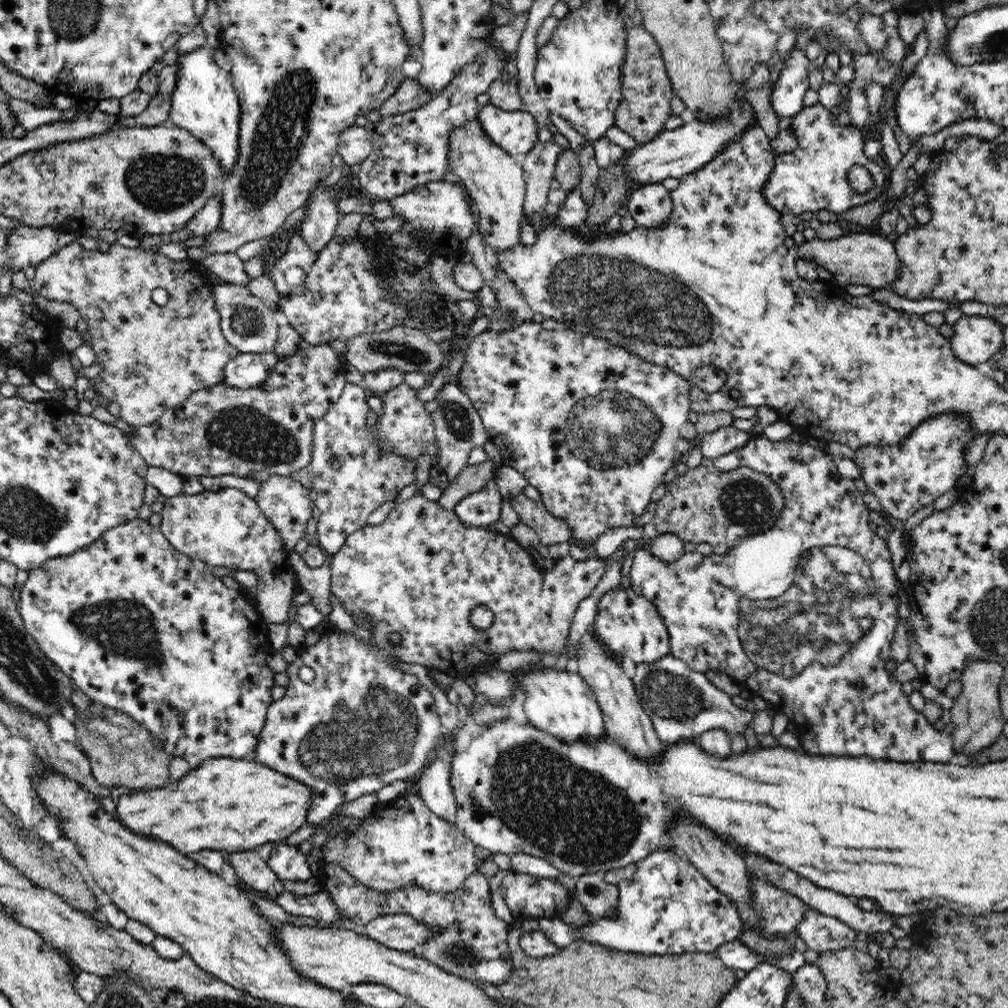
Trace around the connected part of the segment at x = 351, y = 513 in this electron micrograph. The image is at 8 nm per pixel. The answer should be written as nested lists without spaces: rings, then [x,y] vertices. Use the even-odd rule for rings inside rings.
[[[346,383],[340,398],[326,411],[326,414],[314,424],[315,449],[309,469],[312,471],[313,489],[318,496],[314,505],[321,510],[317,522],[317,533],[314,540],[320,548],[332,556],[345,543],[347,536],[364,528],[367,518],[386,500],[395,499],[404,486],[412,484],[416,479],[416,461],[408,457],[400,457],[392,451],[386,451],[378,445],[374,426],[378,424],[380,415],[368,406],[368,397],[361,384]]]

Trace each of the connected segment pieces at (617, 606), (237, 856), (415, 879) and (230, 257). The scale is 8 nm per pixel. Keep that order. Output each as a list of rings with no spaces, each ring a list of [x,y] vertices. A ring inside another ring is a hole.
[[[616,588],[606,592],[598,602],[598,616],[590,632],[618,658],[630,658],[634,664],[650,665],[671,654],[667,623],[660,617],[655,603],[634,588]]]
[[[256,850],[229,853],[228,858],[239,878],[255,890],[266,891],[279,879]]]
[[[413,790],[395,800],[377,804],[372,814],[366,816],[365,820],[366,824],[354,836],[348,836],[346,840],[342,840],[340,836],[335,837],[334,840],[327,839],[322,844],[321,851],[323,862],[342,864],[352,877],[377,891],[393,893],[396,889],[406,885],[420,885],[428,891],[451,893],[480,866],[481,862],[474,854],[475,844],[455,823],[431,812]]]
[[[232,252],[212,254],[212,256],[205,258],[204,266],[209,273],[233,285],[247,286],[252,279],[246,274],[245,262],[242,262],[237,254]]]

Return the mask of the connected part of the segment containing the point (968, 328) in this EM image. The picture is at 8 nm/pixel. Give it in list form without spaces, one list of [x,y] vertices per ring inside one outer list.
[[[968,316],[960,317],[953,324],[954,334],[949,345],[962,362],[974,367],[984,367],[1002,349],[1004,343],[1002,324],[993,317]]]

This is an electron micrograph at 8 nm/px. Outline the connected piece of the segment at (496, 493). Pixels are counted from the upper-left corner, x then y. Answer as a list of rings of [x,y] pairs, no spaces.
[[[490,479],[482,490],[465,496],[454,509],[468,526],[488,529],[500,520],[503,499],[495,479]]]

